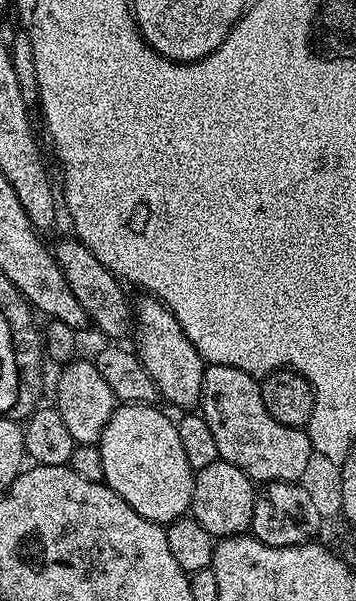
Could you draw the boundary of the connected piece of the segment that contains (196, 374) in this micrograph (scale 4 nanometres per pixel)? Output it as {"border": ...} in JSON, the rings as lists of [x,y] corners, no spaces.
{"border":[[[149,295],[139,298],[132,305],[132,329],[134,341],[138,344],[136,352],[142,360],[144,371],[148,371],[152,383],[156,383],[158,396],[163,402],[171,401],[172,404],[179,405],[182,411],[193,410],[202,399],[207,362],[202,360],[196,347],[192,347],[192,339],[184,335],[176,315],[172,315],[163,301]]]}

